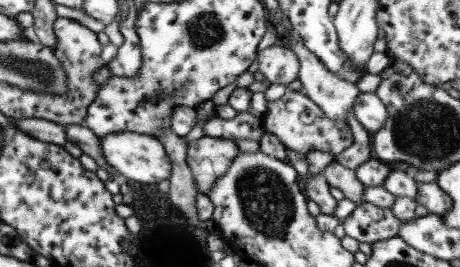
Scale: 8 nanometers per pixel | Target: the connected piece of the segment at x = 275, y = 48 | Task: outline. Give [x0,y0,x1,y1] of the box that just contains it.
[256,42,297,84]

